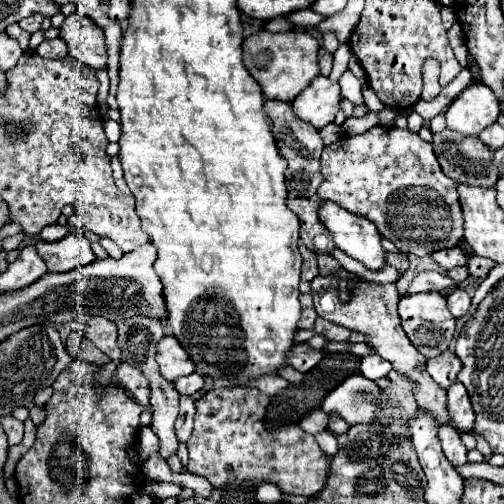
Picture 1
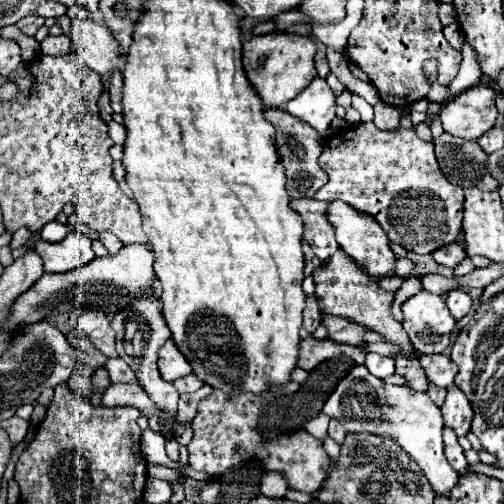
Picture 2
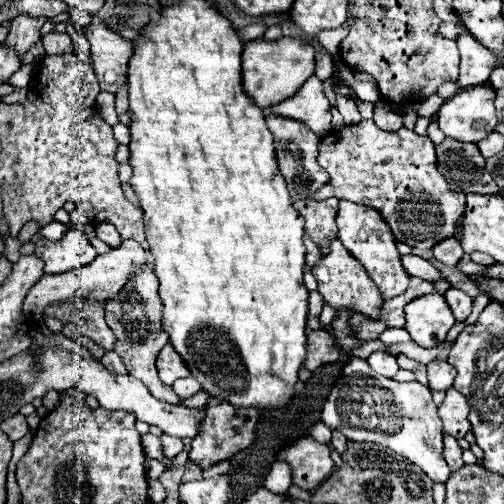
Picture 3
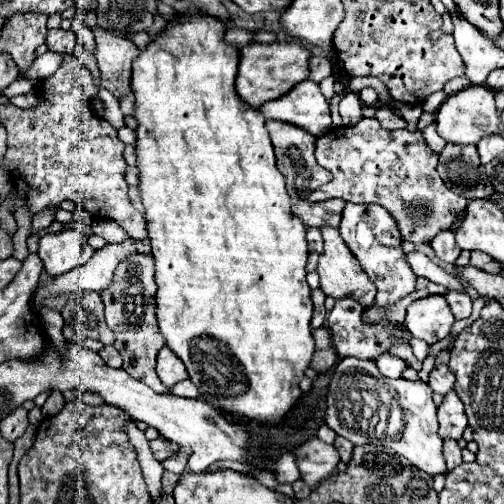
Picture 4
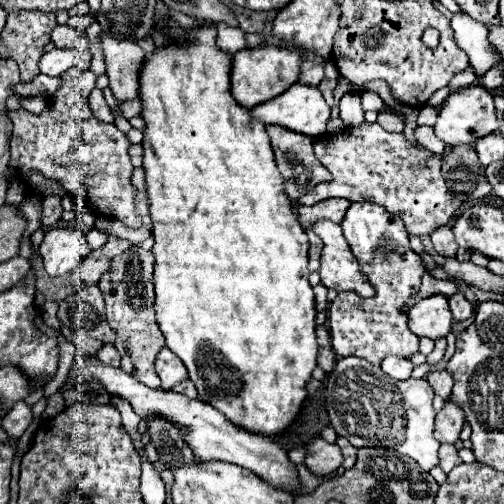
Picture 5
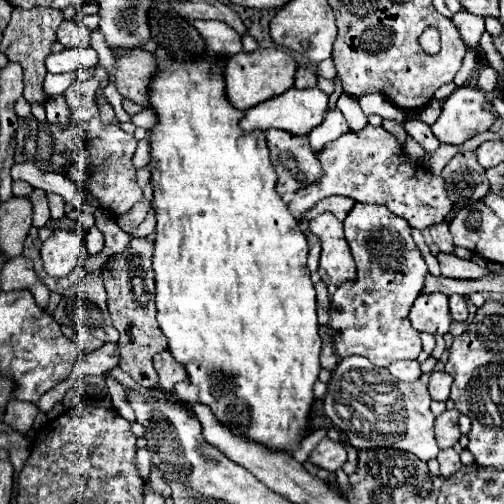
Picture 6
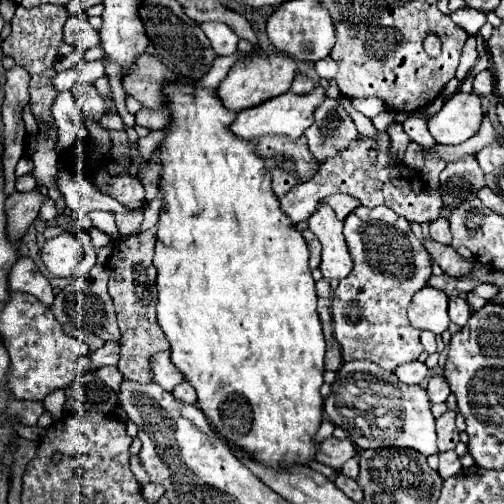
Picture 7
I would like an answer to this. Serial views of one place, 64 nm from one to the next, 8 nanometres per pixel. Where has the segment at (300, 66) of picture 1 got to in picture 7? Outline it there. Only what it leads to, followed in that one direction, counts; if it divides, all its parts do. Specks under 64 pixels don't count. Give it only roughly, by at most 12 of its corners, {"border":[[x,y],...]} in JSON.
{"border":[[252,54],[216,96],[242,112],[290,90],[296,62]]}

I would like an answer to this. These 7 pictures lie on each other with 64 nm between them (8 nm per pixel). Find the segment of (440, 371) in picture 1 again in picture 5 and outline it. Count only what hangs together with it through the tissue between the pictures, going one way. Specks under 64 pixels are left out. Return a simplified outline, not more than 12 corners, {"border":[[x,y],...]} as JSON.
{"border":[[432,370],[428,382],[436,396],[450,398],[452,376],[446,370]]}

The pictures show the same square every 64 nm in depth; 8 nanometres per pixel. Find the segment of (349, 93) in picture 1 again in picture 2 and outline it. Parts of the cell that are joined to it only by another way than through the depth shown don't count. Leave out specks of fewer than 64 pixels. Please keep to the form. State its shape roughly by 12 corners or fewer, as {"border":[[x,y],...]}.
{"border":[[360,96],[352,98],[352,106],[364,122],[372,120],[372,106]]}

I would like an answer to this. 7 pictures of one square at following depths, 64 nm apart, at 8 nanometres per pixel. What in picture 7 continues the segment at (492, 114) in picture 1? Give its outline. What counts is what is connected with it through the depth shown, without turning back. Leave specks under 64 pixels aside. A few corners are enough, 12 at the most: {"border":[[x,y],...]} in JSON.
{"border":[[456,92],[428,130],[438,144],[462,144],[484,112],[476,94]]}

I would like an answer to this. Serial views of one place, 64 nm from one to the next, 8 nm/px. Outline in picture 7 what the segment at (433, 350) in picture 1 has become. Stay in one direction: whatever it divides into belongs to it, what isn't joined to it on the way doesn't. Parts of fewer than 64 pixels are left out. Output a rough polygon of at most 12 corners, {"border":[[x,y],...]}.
{"border":[[424,286],[410,302],[414,328],[442,334],[448,296]]}

